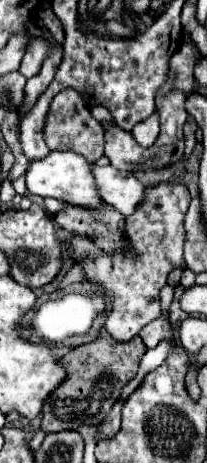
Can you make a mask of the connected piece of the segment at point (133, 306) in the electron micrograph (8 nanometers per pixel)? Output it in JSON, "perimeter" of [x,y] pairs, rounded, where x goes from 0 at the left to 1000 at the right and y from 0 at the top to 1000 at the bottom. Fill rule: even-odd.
{"perimeter":[[[773,397],[705,410],[696,441],[609,475],[609,505],[638,540],[667,549],[512,549],[396,510],[319,518],[329,549],[406,575],[435,609],[473,609],[541,644],[541,670],[512,674],[512,713],[551,734],[618,739],[667,717],[773,683],[773,626],[841,579],[899,579],[879,557],[889,531],[889,467],[918,441],[918,415],[879,397]]]}

